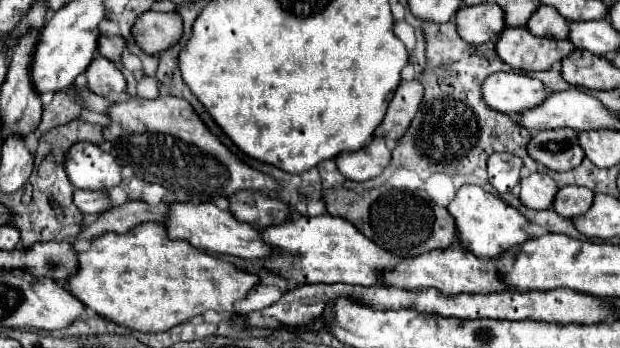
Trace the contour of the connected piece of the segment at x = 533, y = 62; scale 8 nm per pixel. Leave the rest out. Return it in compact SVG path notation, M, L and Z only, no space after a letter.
M504 28L496 40L496 54L514 70L550 70L574 46L568 40L536 38L526 28Z

